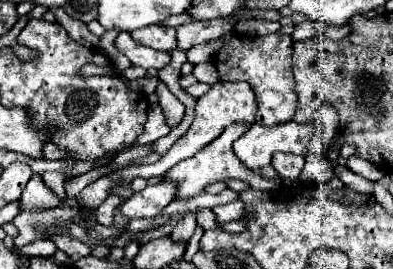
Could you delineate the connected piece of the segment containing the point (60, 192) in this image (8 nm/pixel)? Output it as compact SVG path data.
M46 172L42 174L42 180L45 185L50 188L62 201L66 200L65 193L65 176L60 172Z

